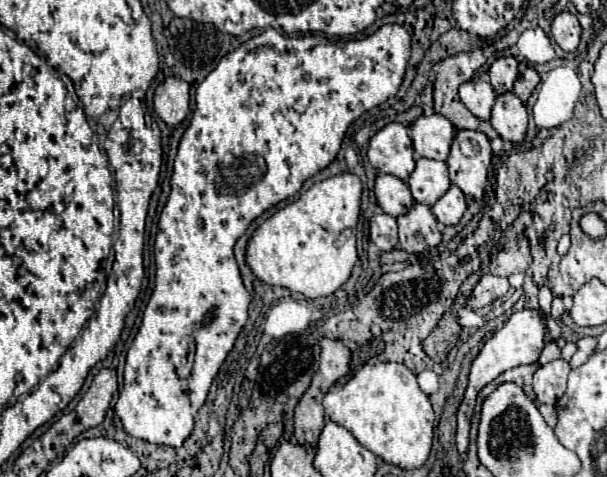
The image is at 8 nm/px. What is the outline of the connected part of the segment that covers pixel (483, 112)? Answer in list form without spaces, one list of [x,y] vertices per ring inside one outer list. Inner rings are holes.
[[[480,78],[468,80],[460,86],[460,100],[474,116],[482,120],[490,120],[490,108],[494,104],[494,98],[496,92],[492,90],[492,86]]]

